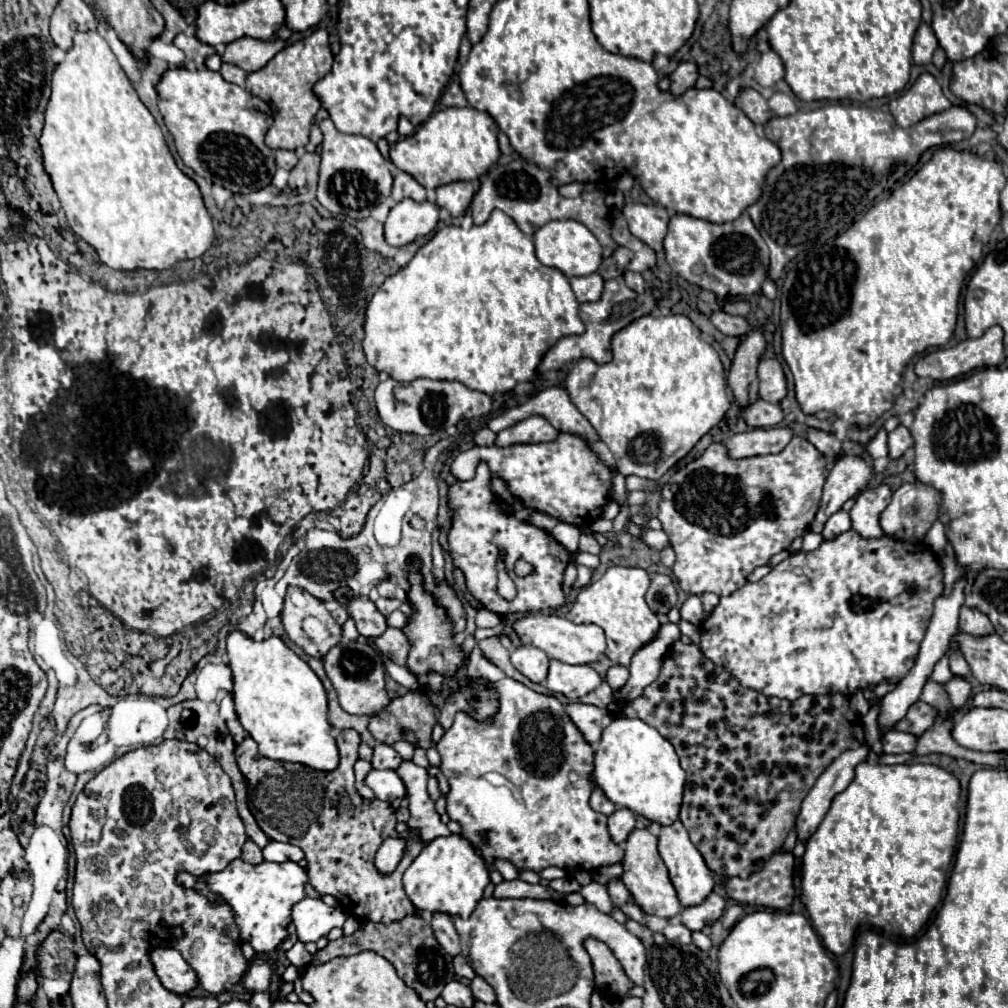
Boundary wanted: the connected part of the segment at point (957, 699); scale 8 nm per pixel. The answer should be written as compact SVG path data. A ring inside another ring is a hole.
M954 676L950 682L944 684L944 690L950 694L952 700L952 714L950 714L950 722L954 722L954 716L964 708L968 696L970 696L970 682L966 678Z

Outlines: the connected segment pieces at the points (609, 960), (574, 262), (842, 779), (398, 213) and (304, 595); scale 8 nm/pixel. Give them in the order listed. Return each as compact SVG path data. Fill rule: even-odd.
M588 938L584 942L588 954L592 956L592 964L594 964L594 974L596 974L596 984L604 990L606 994L614 996L614 998L624 998L626 992L634 986L628 976L624 974L622 966L618 964L618 960L614 958L614 954L610 952L610 948L604 942L592 940Z
M552 220L536 230L534 234L534 246L536 246L536 258L550 268L558 268L568 278L592 274L602 264L602 246L594 238L594 234L576 220Z
M862 744L856 750L846 750L818 778L816 786L812 786L812 790L808 792L808 798L804 798L804 806L800 808L800 818L796 820L798 840L808 840L816 832L826 812L830 810L834 796L848 788L848 784L854 780L856 766L866 762L868 754L870 754L868 744Z
M406 198L398 202L384 224L384 236L390 246L404 246L420 236L430 234L440 220L436 202L414 202Z
M290 586L286 600L284 600L284 612L282 612L282 624L290 640L294 640L306 654L314 658L324 658L328 650L332 646L338 646L342 640L342 626L332 618L332 614L322 604L324 604L322 600L314 598L306 590Z

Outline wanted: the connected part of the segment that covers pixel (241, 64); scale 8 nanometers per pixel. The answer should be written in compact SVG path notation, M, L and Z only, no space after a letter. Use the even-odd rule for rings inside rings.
M244 36L226 46L222 62L234 64L246 72L256 72L264 68L274 58L274 54L286 46L286 41L279 38L275 41L264 41Z

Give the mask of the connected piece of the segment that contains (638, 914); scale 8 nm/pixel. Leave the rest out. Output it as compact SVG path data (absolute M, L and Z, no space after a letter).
M624 904L624 906L622 906L622 912L624 912L628 918L636 920L638 924L646 924L646 918L644 918L644 912L640 910L640 906L636 906L636 904Z

